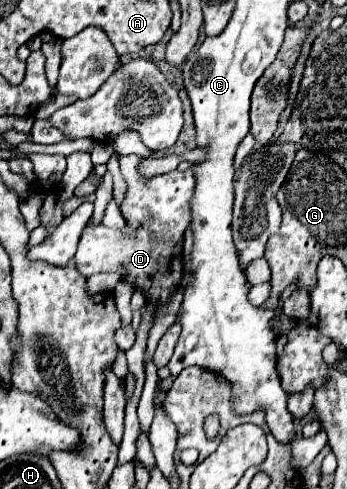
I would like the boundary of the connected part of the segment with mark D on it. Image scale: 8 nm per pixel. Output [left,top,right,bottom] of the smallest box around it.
[75,154,197,324]

